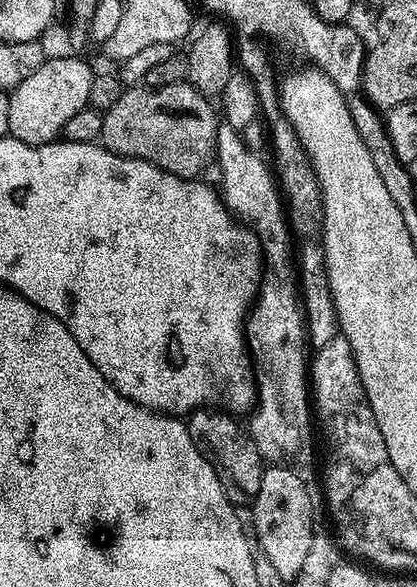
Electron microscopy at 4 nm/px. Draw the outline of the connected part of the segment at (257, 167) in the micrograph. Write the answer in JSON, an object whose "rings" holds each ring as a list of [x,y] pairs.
{"rings":[[[224,122],[217,125],[217,150],[215,160],[223,168],[223,182],[219,186],[225,207],[242,225],[248,226],[259,241],[267,271],[257,289],[251,311],[245,318],[245,343],[255,373],[257,398],[255,411],[248,417],[247,431],[253,437],[259,454],[266,461],[281,462],[284,456],[297,456],[309,444],[309,435],[315,432],[315,416],[311,411],[311,381],[307,363],[307,325],[299,284],[295,279],[295,260],[291,255],[291,233],[287,223],[287,212],[283,207],[283,196],[272,167],[265,165],[264,155],[252,152],[245,144],[245,137],[236,128]]]}

